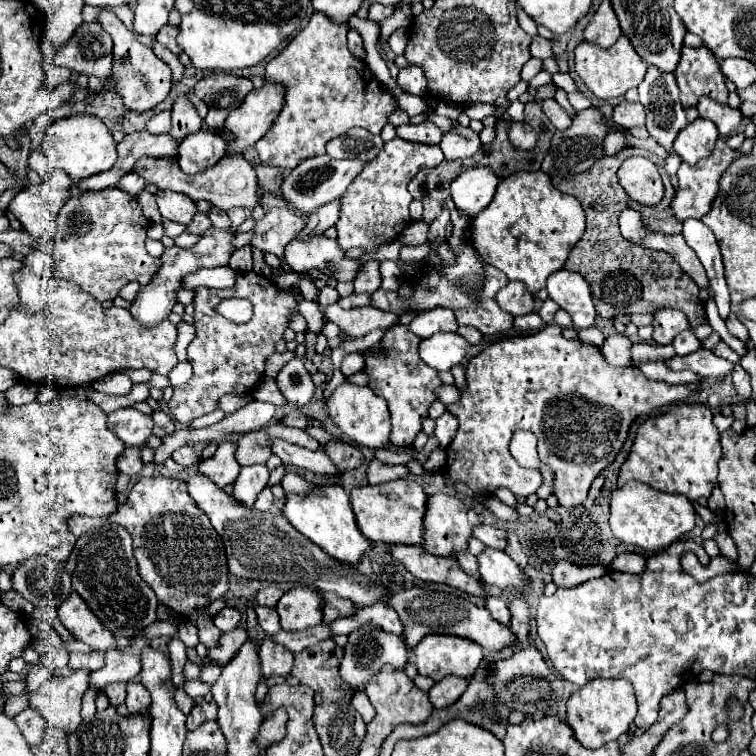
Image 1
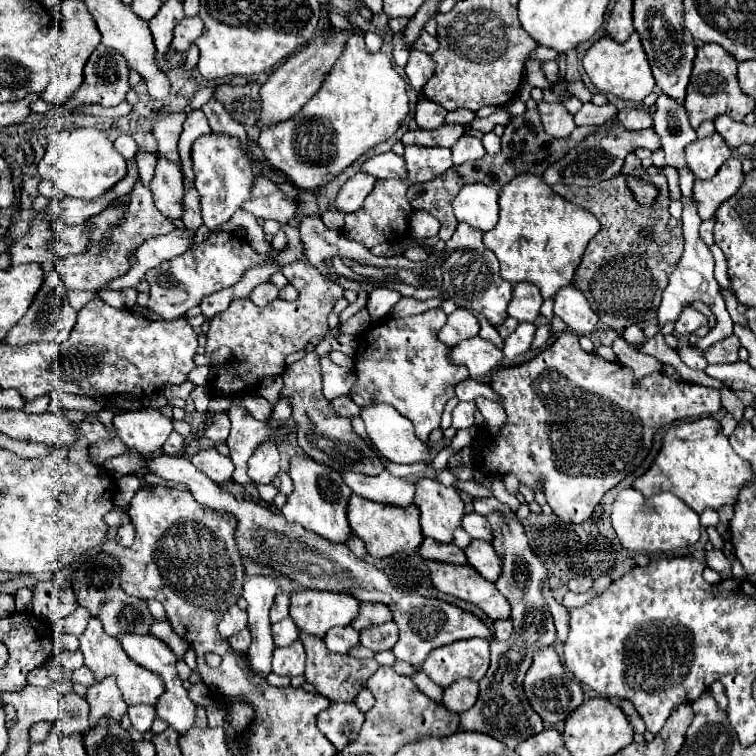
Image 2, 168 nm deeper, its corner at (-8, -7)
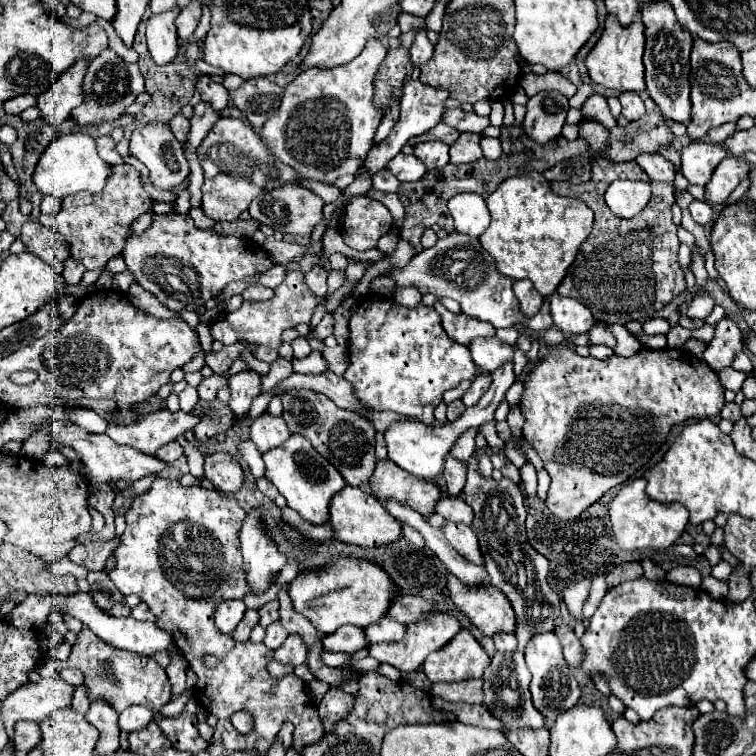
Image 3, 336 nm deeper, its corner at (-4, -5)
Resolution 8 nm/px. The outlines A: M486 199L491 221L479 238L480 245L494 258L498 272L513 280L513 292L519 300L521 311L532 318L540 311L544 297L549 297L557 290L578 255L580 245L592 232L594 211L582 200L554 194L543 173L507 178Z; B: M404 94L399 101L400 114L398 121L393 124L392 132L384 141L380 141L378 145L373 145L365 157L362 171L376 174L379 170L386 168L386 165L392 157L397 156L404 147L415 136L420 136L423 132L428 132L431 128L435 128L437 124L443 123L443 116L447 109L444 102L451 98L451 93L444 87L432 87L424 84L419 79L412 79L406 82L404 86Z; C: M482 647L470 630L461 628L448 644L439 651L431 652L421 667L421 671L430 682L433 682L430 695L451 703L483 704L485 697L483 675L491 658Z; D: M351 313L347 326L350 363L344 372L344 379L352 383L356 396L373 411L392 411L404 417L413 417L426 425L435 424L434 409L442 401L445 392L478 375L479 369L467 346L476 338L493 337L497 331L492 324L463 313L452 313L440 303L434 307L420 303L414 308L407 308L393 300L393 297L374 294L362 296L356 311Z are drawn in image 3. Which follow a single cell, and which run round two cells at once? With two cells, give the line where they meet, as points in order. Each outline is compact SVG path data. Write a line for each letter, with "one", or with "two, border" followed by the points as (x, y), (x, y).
A: two, border (513, 281), (524, 278), (529, 279), (533, 287), (543, 297)
B: one
C: two, border (482, 679), (471, 678), (460, 681), (439, 681), (433, 683)
D: two, border (434, 307), (441, 317), (441, 326), (445, 332), (456, 342), (466, 346)

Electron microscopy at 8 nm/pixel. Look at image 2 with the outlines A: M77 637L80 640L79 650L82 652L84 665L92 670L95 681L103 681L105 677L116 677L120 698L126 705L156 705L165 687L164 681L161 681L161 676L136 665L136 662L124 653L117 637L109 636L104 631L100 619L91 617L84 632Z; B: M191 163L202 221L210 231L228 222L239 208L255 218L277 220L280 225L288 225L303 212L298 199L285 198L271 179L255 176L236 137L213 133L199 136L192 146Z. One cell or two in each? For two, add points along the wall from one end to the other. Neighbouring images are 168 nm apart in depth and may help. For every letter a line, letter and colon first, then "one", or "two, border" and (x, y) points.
A: one
B: two, border (256, 176), (250, 186), (250, 196), (241, 207)

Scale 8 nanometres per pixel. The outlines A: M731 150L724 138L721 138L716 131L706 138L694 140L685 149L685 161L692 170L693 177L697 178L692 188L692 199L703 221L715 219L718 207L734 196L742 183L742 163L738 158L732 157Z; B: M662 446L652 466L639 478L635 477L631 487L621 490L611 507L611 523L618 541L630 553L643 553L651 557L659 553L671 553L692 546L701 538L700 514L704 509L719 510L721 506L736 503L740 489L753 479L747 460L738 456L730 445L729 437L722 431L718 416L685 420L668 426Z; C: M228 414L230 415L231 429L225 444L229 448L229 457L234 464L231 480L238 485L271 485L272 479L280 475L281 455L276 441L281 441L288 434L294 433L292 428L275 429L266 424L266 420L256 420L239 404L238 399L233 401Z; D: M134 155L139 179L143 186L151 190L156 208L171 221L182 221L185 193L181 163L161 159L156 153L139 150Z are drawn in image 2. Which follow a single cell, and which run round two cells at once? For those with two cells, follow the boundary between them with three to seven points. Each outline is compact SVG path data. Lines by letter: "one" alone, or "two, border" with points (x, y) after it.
A: two, border (731, 157), (713, 176), (704, 180), (697, 179)
B: two, border (631, 487), (633, 486), (647, 498), (659, 491), (671, 491), (699, 514)
C: two, border (276, 440), (264, 442), (247, 460), (246, 472), (254, 483)
D: two, border (158, 157), (154, 173), (148, 185), (149, 188)

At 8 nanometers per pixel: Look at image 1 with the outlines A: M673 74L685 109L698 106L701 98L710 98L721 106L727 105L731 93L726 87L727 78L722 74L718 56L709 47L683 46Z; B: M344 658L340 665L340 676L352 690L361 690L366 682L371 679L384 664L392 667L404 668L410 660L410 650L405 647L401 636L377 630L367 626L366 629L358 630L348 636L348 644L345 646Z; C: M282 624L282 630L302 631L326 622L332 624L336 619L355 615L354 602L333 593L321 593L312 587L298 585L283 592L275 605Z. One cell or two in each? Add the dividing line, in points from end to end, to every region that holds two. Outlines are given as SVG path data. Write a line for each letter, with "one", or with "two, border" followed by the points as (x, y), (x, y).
A: one
B: one
C: two, border (321, 593), (323, 598), (323, 621)

